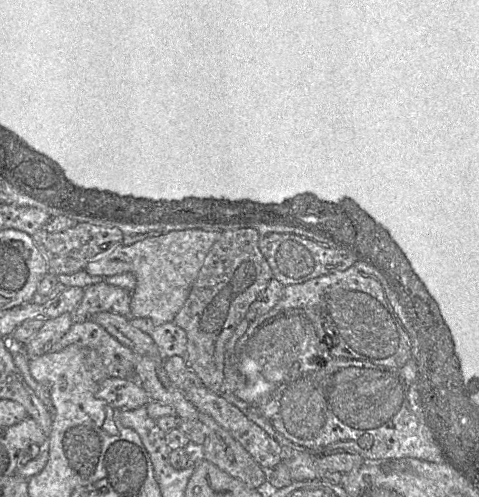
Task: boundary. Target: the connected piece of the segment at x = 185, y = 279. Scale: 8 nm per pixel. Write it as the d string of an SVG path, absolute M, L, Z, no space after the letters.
M200 229L171 231L161 236L136 242L130 246L121 245L107 249L98 257L92 259L86 265L84 271L91 276L102 277L110 277L122 273L133 274L136 278L136 286L131 295L130 317L148 318L155 325L172 323L188 298L207 253L219 236L220 233Z

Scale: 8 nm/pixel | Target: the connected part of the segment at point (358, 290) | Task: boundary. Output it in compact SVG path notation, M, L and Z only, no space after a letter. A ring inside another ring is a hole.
M356 262L350 268L340 271L334 272L331 274L327 274L324 276L320 276L317 278L313 278L301 284L289 285L284 287L283 295L277 304L266 314L260 316L254 321L250 322L248 329L242 335L242 337L236 342L235 345L235 354L236 354L236 383L234 383L234 389L232 394L234 394L240 400L250 404L251 406L258 408L261 414L269 420L273 428L283 435L287 440L293 443L293 447L291 448L291 453L304 453L298 451L300 446L306 447L308 449L322 449L328 448L329 450L334 450L333 453L341 453L341 452L355 452L360 455L365 461L389 461L396 460L400 458L416 458L420 460L424 460L427 462L444 464L446 463L445 459L441 455L439 449L437 448L431 431L426 423L426 419L424 417L420 402L419 396L417 392L417 369L416 369L416 357L418 350L418 342L415 336L415 333L401 307L396 296L390 290L384 278L371 266L368 266L364 263ZM316 358L321 358L321 367L318 370L312 371L310 373L300 372L300 366L303 366L304 363L312 363L312 360Z

